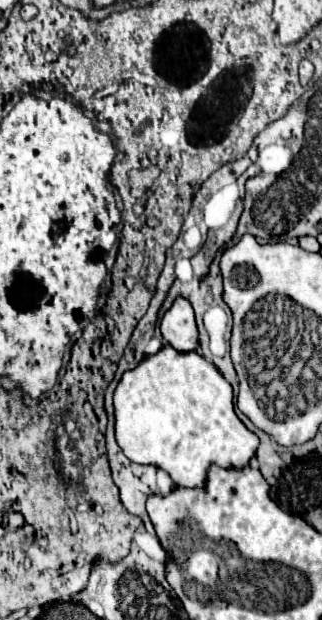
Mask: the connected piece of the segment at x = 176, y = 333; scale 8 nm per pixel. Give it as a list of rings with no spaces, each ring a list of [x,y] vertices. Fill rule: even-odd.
[[[177,297],[173,305],[161,317],[161,335],[177,351],[195,351],[197,343],[197,325],[193,307],[185,297]]]

